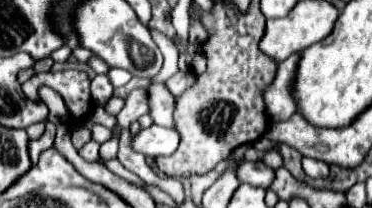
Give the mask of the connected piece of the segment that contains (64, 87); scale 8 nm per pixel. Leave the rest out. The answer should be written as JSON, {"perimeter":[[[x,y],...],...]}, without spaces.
{"perimeter":[[[61,71],[61,73],[35,73],[29,81],[21,85],[23,93],[29,99],[39,99],[37,89],[41,85],[47,85],[63,95],[73,121],[85,119],[85,115],[91,111],[91,93],[89,93],[89,79],[83,71]]]}

